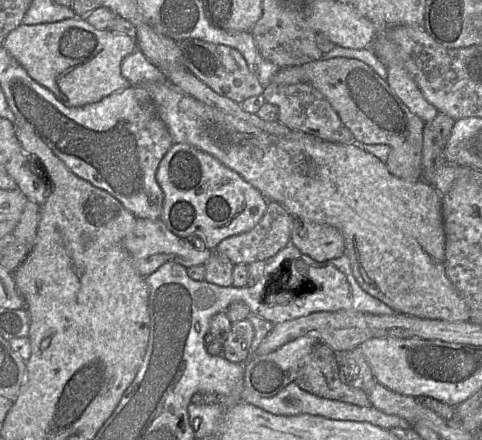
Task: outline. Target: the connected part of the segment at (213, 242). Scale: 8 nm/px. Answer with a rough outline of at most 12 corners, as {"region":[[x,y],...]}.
{"region":[[173,143],[160,219],[214,251],[253,229],[261,192],[214,156]]}

